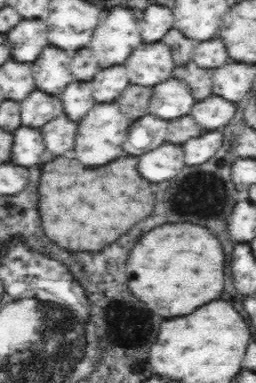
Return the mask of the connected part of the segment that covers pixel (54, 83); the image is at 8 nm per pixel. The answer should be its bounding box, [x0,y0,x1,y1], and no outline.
[32,49,74,95]

